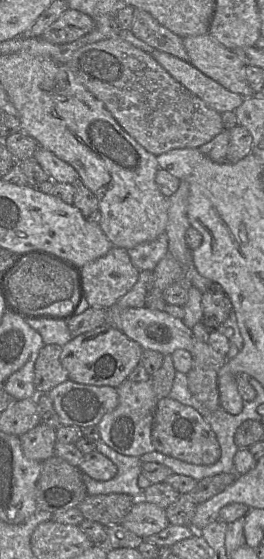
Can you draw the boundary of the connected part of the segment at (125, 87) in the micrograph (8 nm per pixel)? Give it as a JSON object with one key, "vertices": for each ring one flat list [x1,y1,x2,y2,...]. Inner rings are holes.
{"vertices":[[122,38,85,45,77,50,65,65,85,88,105,105,118,124,155,156,173,149,199,148,224,130,219,112,176,81,150,54]]}

